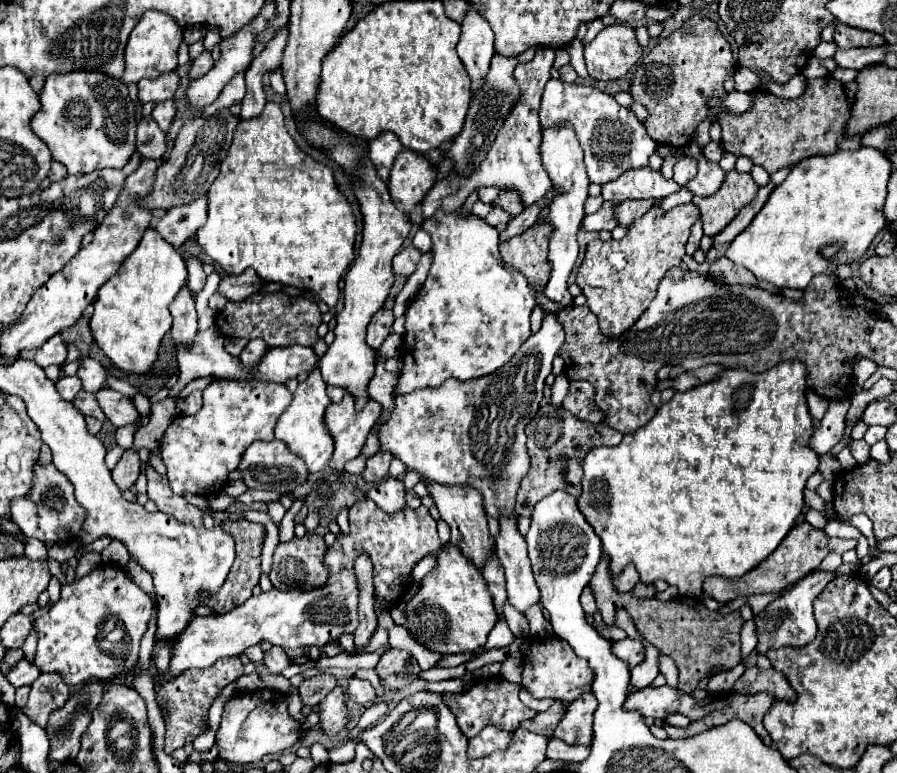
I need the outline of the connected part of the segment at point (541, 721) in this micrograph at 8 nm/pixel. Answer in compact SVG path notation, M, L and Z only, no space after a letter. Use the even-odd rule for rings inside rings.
M556 700L546 712L536 714L532 720L524 720L524 722L522 722L522 728L532 730L532 732L536 732L536 734L544 734L544 736L550 738L552 730L558 726L558 722L560 722L562 716L566 714L566 710L568 710L568 704Z

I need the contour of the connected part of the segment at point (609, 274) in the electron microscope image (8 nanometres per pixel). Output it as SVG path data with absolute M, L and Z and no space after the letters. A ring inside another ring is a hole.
M682 204L672 208L670 212L654 206L630 224L624 240L594 240L586 246L586 256L576 274L576 284L586 296L586 304L590 306L590 310L598 316L600 330L604 334L608 334L610 338L620 336L648 308L664 274L682 262L690 226L698 218L700 212L694 204ZM612 254L624 254L624 266L620 270L614 268Z

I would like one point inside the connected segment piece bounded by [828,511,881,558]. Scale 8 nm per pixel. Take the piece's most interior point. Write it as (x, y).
(861, 521)

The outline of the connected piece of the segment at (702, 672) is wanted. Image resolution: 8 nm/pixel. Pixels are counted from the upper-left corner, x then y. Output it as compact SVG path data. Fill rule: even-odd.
M604 554L600 564L596 566L594 578L590 580L590 588L594 592L598 610L602 614L604 622L614 624L616 612L626 610L630 618L636 624L636 630L644 640L648 640L654 648L660 650L660 654L670 656L680 672L678 688L682 692L694 692L698 682L712 670L732 670L736 664L742 662L740 656L740 628L744 624L740 612L732 612L728 616L722 616L718 612L710 612L700 600L680 596L680 600L668 600L662 602L658 598L646 600L646 598L634 598L632 592L618 592L612 584L612 572L608 556Z

